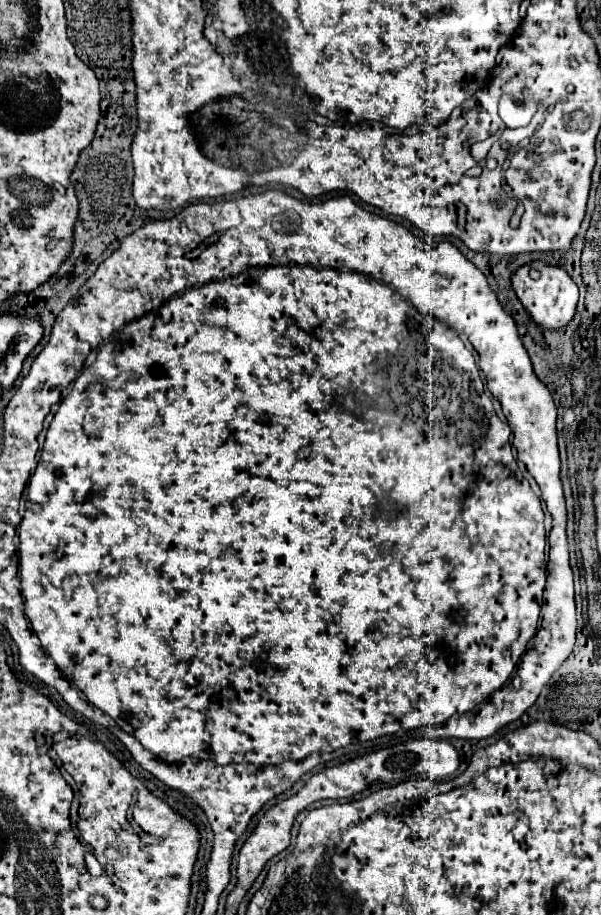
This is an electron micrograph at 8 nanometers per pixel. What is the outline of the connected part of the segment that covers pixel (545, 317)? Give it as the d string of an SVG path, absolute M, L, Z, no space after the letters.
M532 261L528 265L522 265L512 275L512 289L518 295L520 303L526 307L526 311L532 315L532 319L546 329L562 327L574 317L578 303L578 287L570 279L570 275L556 265L548 265L544 261Z

